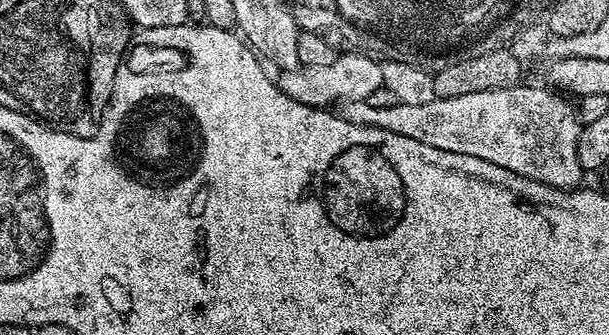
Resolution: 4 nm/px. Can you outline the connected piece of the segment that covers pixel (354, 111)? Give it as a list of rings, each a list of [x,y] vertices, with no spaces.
[[[517,84],[490,92],[470,92],[470,96],[435,97],[430,104],[402,104],[393,101],[392,106],[375,106],[372,100],[345,102],[339,107],[338,113],[341,118],[354,124],[386,128],[390,132],[398,132],[398,136],[422,140],[422,144],[430,144],[430,148],[442,148],[442,152],[458,152],[462,156],[478,156],[482,160],[490,160],[490,164],[498,164],[498,168],[518,172],[518,176],[550,184],[559,190],[579,187],[580,177],[585,177],[586,172],[578,160],[582,123],[576,114],[575,105],[571,101],[568,103],[569,99],[563,93],[553,92],[547,85],[524,85]]]

